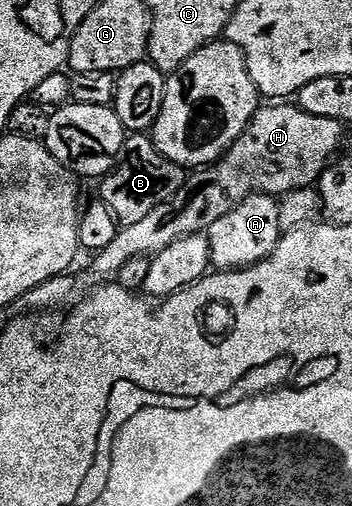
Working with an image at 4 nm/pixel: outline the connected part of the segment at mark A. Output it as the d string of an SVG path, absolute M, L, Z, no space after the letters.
M252 194L214 223L207 235L212 264L217 271L244 270L247 266L258 264L272 255L282 237L280 203L270 194Z

